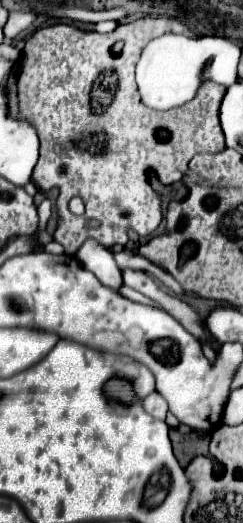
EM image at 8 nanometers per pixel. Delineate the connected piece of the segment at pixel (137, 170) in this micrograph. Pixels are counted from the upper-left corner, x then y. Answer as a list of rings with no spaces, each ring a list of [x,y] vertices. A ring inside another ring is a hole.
[[[140,18],[130,24],[120,24],[114,32],[100,34],[100,32],[80,32],[74,26],[68,24],[54,24],[46,26],[34,32],[38,36],[32,36],[26,40],[26,46],[22,50],[18,80],[16,80],[16,118],[32,124],[40,138],[40,160],[34,166],[32,180],[42,190],[58,188],[58,228],[54,232],[54,240],[64,246],[68,254],[76,254],[76,250],[84,244],[84,240],[96,238],[100,244],[112,248],[114,244],[126,246],[130,240],[130,230],[138,236],[150,236],[162,222],[160,212],[160,196],[154,192],[150,184],[150,174],[154,174],[160,184],[174,184],[188,172],[188,162],[202,152],[222,152],[224,146],[224,134],[218,120],[218,108],[222,102],[222,96],[226,92],[224,86],[216,86],[214,82],[206,82],[200,88],[200,94],[188,106],[180,106],[176,110],[168,112],[156,112],[146,108],[140,102],[140,94],[136,90],[134,82],[134,66],[140,58],[142,48],[156,36],[168,34],[168,32],[180,32],[194,36],[190,28],[186,28],[182,22],[176,22],[172,18]],[[122,40],[124,48],[118,56],[110,52],[114,42]],[[158,130],[166,130],[168,138],[158,138]],[[80,196],[86,204],[84,216],[74,216],[68,210],[68,200]],[[96,218],[100,222],[100,228],[88,230],[86,220]]]

